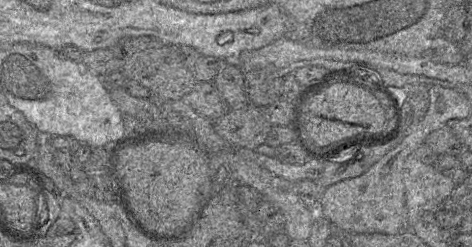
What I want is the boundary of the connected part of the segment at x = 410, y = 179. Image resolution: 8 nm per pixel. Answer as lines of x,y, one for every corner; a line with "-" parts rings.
414,154
409,155
403,164
403,182
409,229
423,213
435,213
456,187
449,177
434,166
422,163

